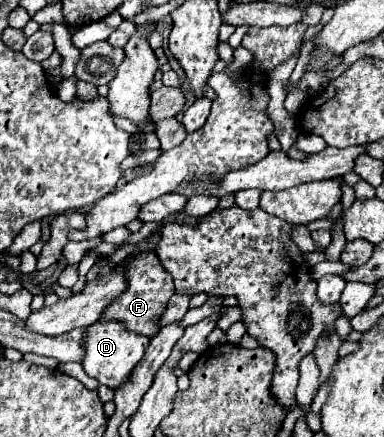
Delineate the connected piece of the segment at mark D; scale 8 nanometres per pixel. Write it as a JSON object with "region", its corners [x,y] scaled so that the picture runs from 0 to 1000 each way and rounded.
{"region":[[[250,737],[219,760],[219,851],[281,888],[307,888],[349,847],[391,787],[385,769],[328,755],[313,737]]]}

